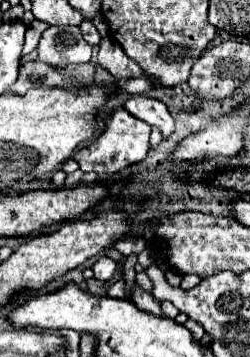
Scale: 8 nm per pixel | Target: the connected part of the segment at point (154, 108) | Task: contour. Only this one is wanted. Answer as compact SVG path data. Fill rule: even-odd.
M135 95L125 101L125 109L135 115L137 119L145 121L147 125L155 125L161 129L163 137L169 137L173 133L173 117L169 115L169 109L165 103L145 97L145 95Z

